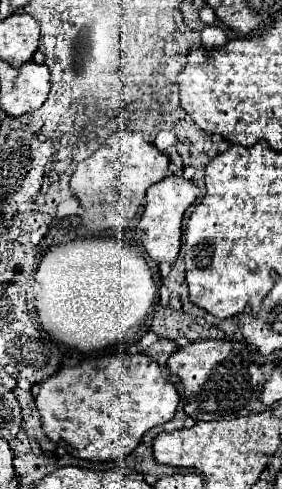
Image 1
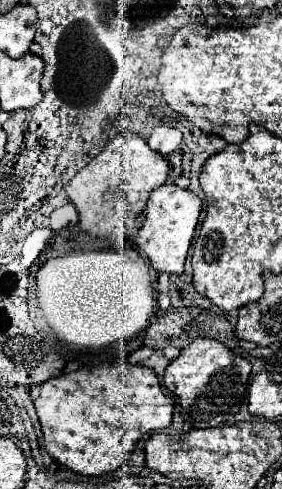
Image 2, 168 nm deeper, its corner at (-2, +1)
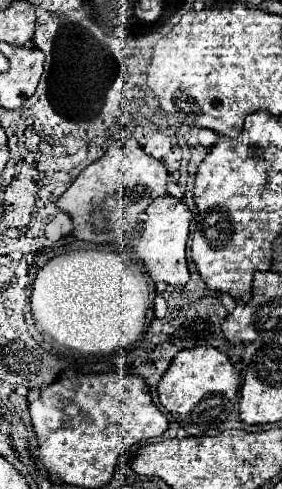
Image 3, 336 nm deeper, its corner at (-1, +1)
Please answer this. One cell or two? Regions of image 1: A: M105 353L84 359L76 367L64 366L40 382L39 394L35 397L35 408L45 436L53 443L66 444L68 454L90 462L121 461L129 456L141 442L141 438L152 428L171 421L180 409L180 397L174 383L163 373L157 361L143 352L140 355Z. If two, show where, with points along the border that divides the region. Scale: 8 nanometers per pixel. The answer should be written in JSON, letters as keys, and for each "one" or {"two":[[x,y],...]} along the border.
{"A":"one"}

